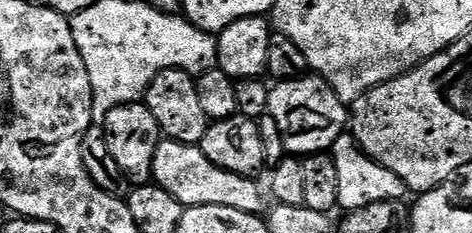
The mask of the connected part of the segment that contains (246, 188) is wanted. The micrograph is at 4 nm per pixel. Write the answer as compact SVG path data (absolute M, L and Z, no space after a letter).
M163 138L156 149L156 157L152 161L152 169L154 170L153 182L157 186L163 187L168 193L172 193L172 197L176 197L176 201L180 201L183 208L220 205L228 209L240 209L244 213L252 213L253 215L262 215L267 210L267 196L264 191L264 196L262 196L261 189L254 184L255 180L251 176L228 173L224 169L220 169L220 165L212 165L212 161L208 161L208 157L204 157L201 146L193 143L177 143L174 139Z

